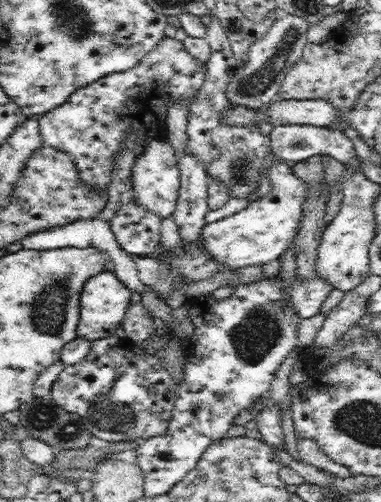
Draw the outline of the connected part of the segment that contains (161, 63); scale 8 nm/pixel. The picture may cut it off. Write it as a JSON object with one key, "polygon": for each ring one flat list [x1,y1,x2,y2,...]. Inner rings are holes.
{"polygon":[[165,37,139,65,126,72,110,73,102,76,102,78,96,78,94,82,78,86,76,90,72,91,72,94,68,94,68,98,64,102,37,116,38,135,40,135,43,144,55,146,58,150,65,150,72,154,76,159,80,176,88,185,96,187,96,189,99,187,104,189,111,180,112,156,116,154,116,150,120,146,122,130,126,126,137,128,140,144,137,146,137,150,142,148,146,138,165,136,167,128,165,121,166,106,170,100,173,104,177,97,185,98,188,106,189,99,200,88,202,80,204,80,204,66,198,67,196,65,182,42]]}

